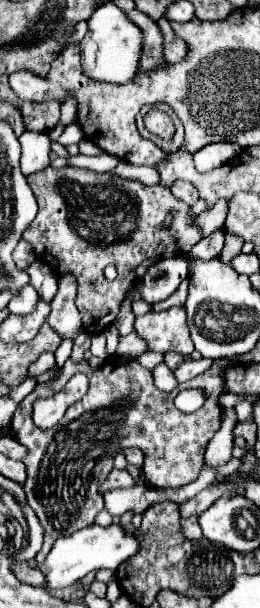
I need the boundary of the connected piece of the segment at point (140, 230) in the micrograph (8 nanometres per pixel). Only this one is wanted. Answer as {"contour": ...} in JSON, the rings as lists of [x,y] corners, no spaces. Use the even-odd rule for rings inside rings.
{"contour":[[[46,167],[38,173],[28,175],[28,185],[34,191],[36,203],[38,203],[38,215],[28,225],[28,229],[22,233],[22,237],[32,245],[36,257],[48,265],[60,275],[74,275],[78,283],[78,295],[76,295],[76,307],[82,315],[82,323],[86,333],[96,335],[102,333],[106,327],[110,327],[118,315],[120,303],[126,295],[128,285],[136,283],[146,269],[162,259],[162,255],[172,255],[178,249],[178,241],[186,241],[186,237],[194,235],[194,245],[202,239],[200,231],[192,227],[192,217],[188,217],[190,207],[182,201],[178,201],[168,187],[154,185],[146,187],[138,181],[128,181],[114,177],[110,173],[94,173],[80,167]],[[166,215],[174,217],[174,223],[168,231],[162,231],[158,225],[164,221]],[[114,263],[118,269],[118,277],[114,283],[104,279],[104,267]]]}

